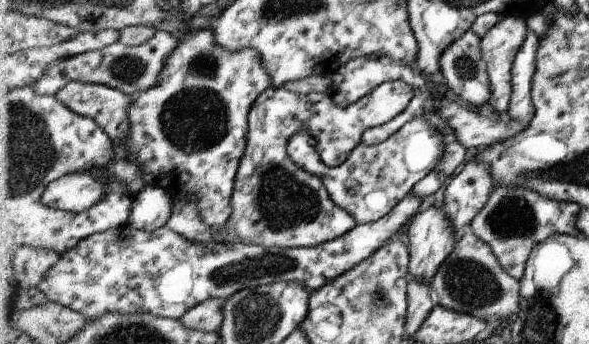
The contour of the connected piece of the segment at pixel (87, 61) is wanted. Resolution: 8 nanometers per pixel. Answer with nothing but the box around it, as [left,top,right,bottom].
[36,30,183,97]

